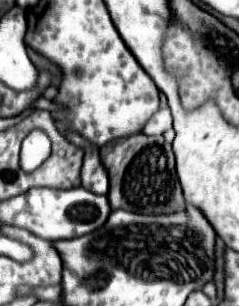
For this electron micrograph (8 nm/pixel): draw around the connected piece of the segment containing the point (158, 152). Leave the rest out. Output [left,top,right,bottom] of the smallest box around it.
[101,134,185,214]

